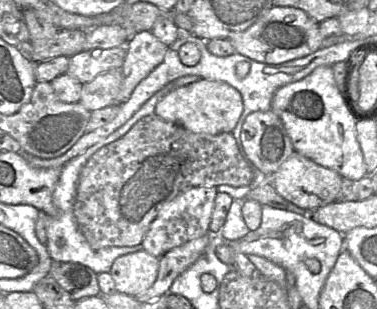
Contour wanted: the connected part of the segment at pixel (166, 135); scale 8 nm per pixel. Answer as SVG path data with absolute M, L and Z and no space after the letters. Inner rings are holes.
M153 113L140 119L124 136L89 158L77 183L74 216L79 230L94 249L136 246L141 244L160 209L181 192L195 187L247 186L253 177L253 166L231 132L217 135L193 133Z

